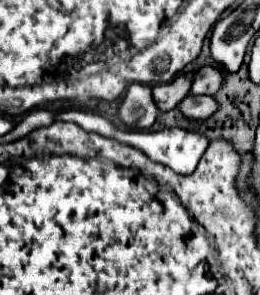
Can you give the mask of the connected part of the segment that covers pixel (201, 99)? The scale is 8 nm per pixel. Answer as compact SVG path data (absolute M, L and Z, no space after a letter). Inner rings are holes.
M188 95L178 107L190 119L208 119L218 111L218 103L210 95Z

